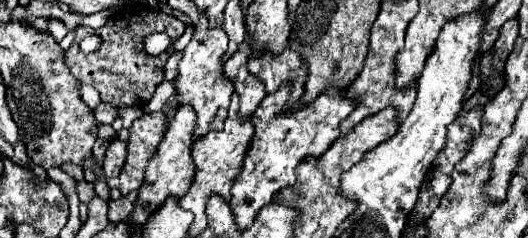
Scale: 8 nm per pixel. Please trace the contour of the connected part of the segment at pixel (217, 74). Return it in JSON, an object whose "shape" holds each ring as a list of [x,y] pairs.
{"shape":[[[201,16],[195,36],[189,46],[183,50],[183,58],[179,62],[179,76],[175,80],[179,104],[191,104],[197,112],[197,128],[195,136],[203,136],[209,130],[221,130],[223,120],[227,118],[227,108],[233,94],[233,80],[225,80],[223,72],[223,56],[229,46],[229,36],[223,28],[209,28],[209,18]]]}

